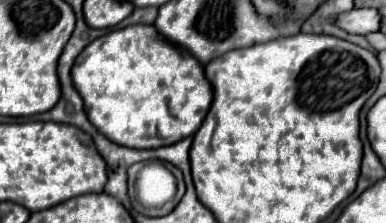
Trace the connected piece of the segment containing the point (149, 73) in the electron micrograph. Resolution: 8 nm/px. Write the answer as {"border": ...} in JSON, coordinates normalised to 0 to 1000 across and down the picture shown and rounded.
{"border":[[[334,112],[246,175],[194,274],[189,372],[220,453],[231,543],[277,623],[345,668],[422,659],[500,605],[552,453],[552,390],[531,345],[531,300],[484,220],[433,184],[396,112]]]}

